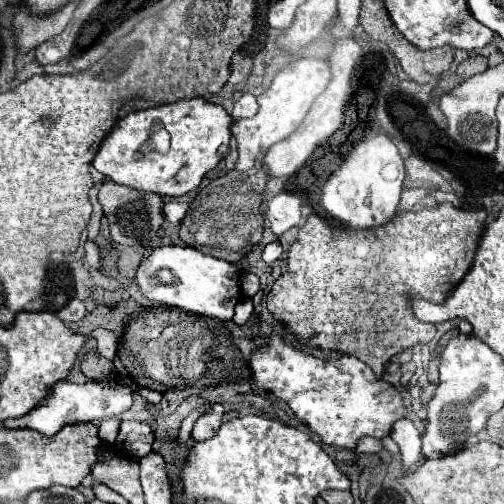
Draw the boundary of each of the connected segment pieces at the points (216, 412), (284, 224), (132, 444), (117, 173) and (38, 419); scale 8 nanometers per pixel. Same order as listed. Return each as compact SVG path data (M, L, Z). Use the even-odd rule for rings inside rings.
M214 403L212 409L196 421L196 425L194 425L194 429L192 429L192 439L194 439L194 441L210 439L210 437L220 429L222 417L224 417L224 407L222 407L220 403Z
M286 191L272 197L266 209L266 219L270 221L270 229L280 237L290 227L300 225L300 219L302 219L300 207L302 207L302 201L296 195L290 195Z
M120 421L120 431L116 437L116 449L132 459L148 455L148 445L152 445L154 435L148 423L140 421Z
M200 97L190 101L182 99L146 111L134 111L114 125L110 135L104 139L98 155L94 157L92 165L106 179L118 185L134 187L138 191L156 193L162 197L180 197L196 189L202 177L210 169L214 169L222 157L226 157L232 135L230 125L232 117L220 105L208 103ZM154 123L162 123L162 127L170 133L170 147L161 153L156 150L156 146L154 150L144 152L146 141L154 135L153 133L150 136Z
M94 381L94 383L84 383L84 385L76 385L76 383L58 383L52 391L52 395L40 403L40 407L36 407L36 411L30 411L28 415L20 417L20 419L8 419L4 425L6 427L28 427L28 429L36 429L42 435L54 435L60 427L70 425L70 423L100 423L102 419L108 417L118 417L120 413L128 411L132 405L132 391L122 387L122 385L114 385L114 383L106 383L106 381Z

